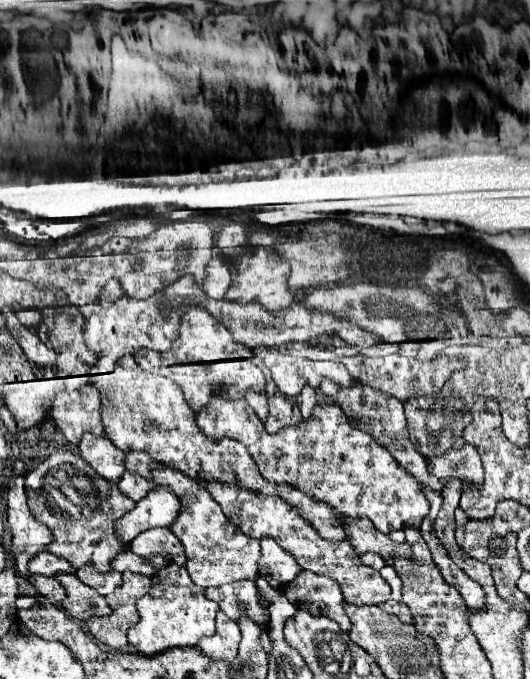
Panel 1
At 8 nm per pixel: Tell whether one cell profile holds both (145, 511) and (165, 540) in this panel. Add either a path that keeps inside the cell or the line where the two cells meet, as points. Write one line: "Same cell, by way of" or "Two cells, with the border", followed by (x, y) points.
Two cells, with the border (129, 545), (136, 536), (142, 535), (142, 532), (146, 530), (170, 527)

